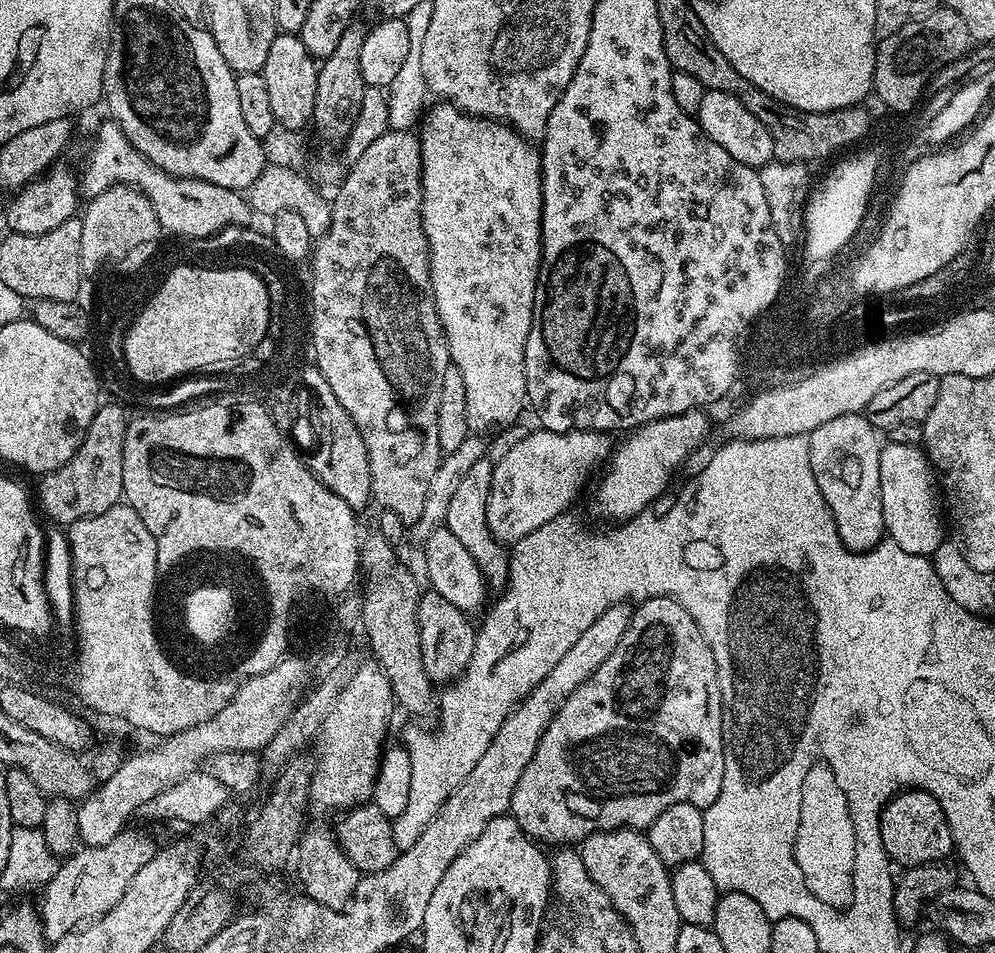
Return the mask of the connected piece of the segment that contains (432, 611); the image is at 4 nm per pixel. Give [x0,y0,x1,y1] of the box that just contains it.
[416,590,477,684]

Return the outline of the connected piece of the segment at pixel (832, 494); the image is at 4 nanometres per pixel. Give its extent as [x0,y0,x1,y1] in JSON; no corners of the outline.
[807,414,886,552]

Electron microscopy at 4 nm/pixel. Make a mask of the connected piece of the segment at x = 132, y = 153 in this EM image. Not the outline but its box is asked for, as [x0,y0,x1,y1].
[78,118,254,241]

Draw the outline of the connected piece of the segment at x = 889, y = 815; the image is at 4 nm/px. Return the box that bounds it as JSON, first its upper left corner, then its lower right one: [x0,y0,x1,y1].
[880,790,954,869]

